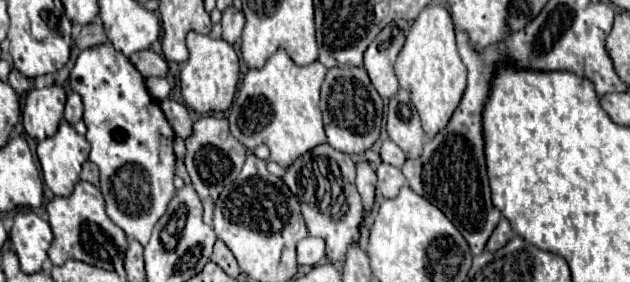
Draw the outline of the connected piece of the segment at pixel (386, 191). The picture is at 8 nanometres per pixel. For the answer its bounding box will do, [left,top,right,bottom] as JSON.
[376,164,406,198]

